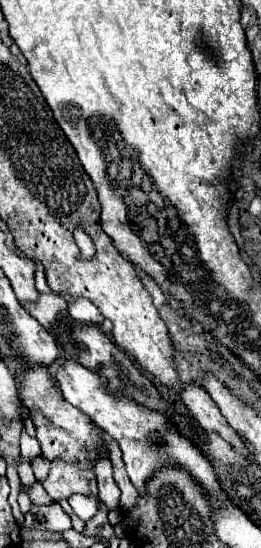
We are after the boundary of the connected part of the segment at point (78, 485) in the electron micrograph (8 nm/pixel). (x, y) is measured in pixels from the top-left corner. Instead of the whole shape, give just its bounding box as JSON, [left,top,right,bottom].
[42,460,98,502]

